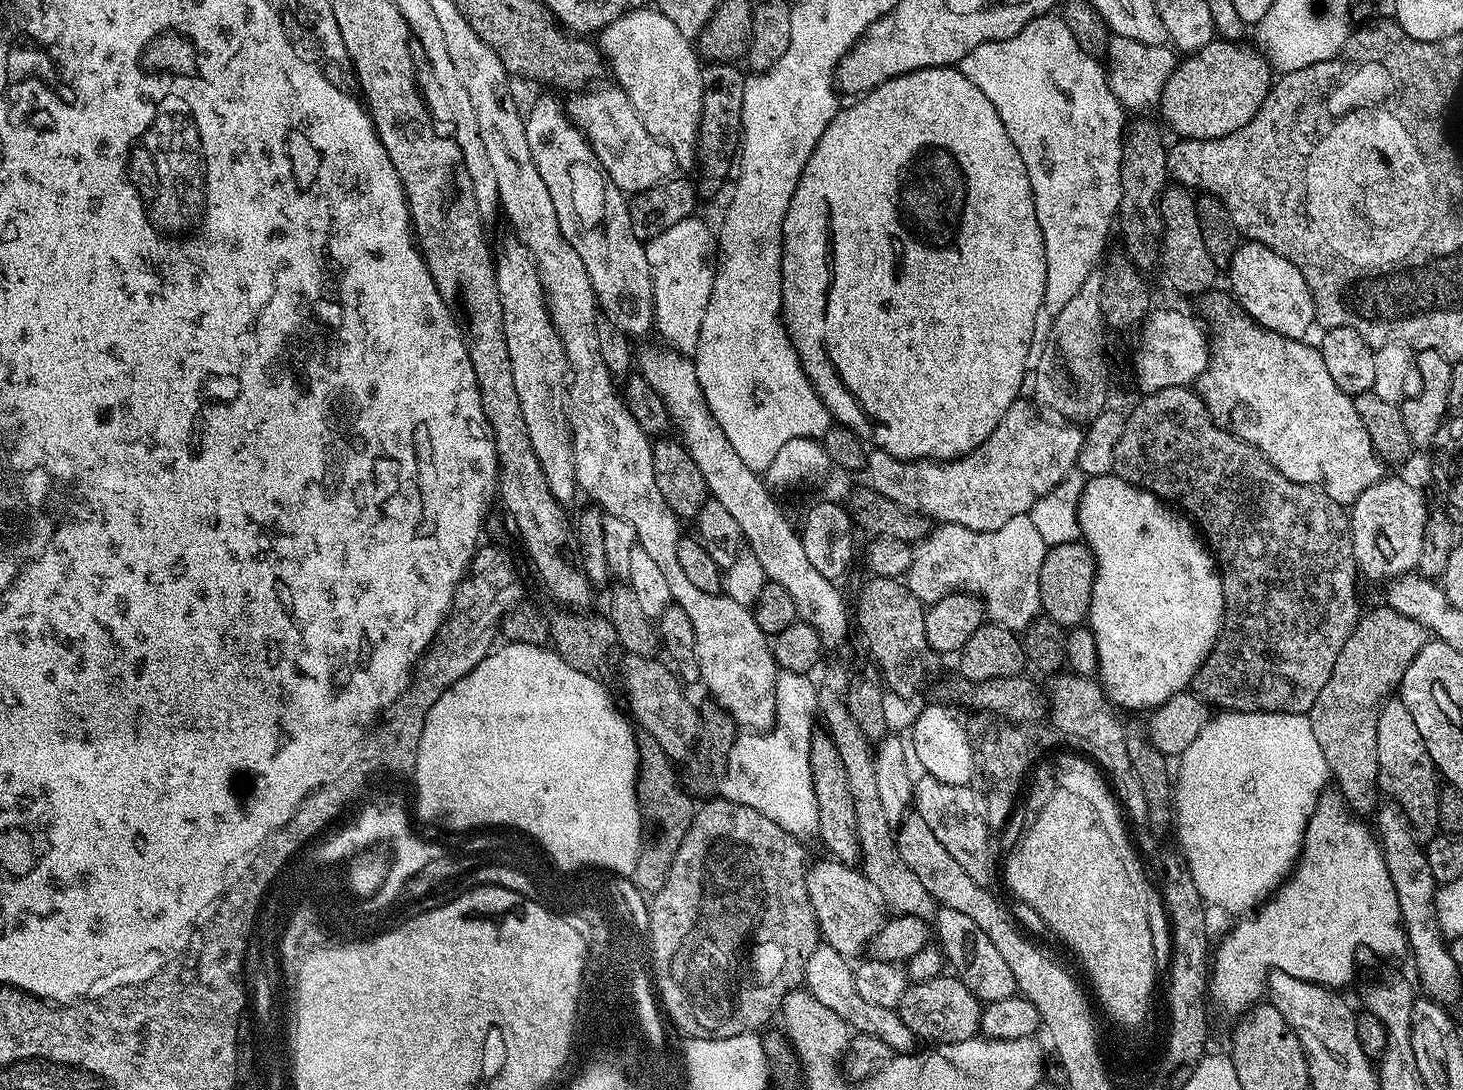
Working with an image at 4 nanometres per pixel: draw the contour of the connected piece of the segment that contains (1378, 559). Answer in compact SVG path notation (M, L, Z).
M1379 480L1370 486L1350 506L1352 545L1359 575L1368 580L1395 581L1404 573L1411 573L1419 562L1424 524L1430 504L1412 484L1404 480Z

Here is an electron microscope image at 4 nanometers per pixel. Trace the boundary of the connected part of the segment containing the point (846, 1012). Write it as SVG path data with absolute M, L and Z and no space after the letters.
M821 943L810 954L805 962L803 983L813 998L842 1018L853 1033L882 1038L882 1042L886 1042L896 1054L907 1054L917 1047L917 1036L910 1030L910 1026L906 1026L906 1022L902 1022L897 1009L866 1002L866 998L858 994L854 986L854 968L849 957L838 954L838 950L830 945Z

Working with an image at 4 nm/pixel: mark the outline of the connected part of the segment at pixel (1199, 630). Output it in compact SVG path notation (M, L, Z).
M1114 474L1106 476L1094 476L1085 479L1082 498L1078 506L1078 522L1080 534L1092 557L1096 559L1096 577L1094 578L1094 590L1090 598L1090 610L1086 624L1091 628L1094 643L1097 647L1098 680L1107 697L1117 709L1145 708L1151 710L1160 704L1165 704L1172 696L1185 691L1196 677L1197 670L1205 663L1216 639L1220 634L1224 618L1224 595L1220 582L1220 572L1215 559L1210 558L1210 549L1207 543L1202 542L1202 536L1194 527L1191 519L1185 518L1179 511L1168 512L1169 505L1159 496L1144 488L1136 488L1130 482L1118 478Z

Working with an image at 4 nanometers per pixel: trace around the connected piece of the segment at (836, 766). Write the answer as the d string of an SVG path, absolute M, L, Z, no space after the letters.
M816 734L810 746L810 770L814 778L814 796L818 798L818 840L828 847L827 855L843 864L855 865L860 860L860 839L858 822L854 822L854 798L850 795L850 781L846 778L846 766L832 744L832 737L827 734Z

